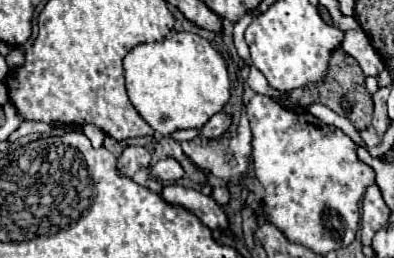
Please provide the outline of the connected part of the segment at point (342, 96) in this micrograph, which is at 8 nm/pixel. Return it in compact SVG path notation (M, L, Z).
M335 50L331 54L329 60L329 70L323 82L315 82L297 90L291 90L285 94L291 102L301 104L301 106L311 106L315 102L329 106L333 112L337 112L339 116L345 116L351 120L351 124L361 132L371 124L371 114L373 114L373 100L369 96L369 92L365 90L365 76L359 68L359 64L355 62L353 56L349 56L345 50Z

